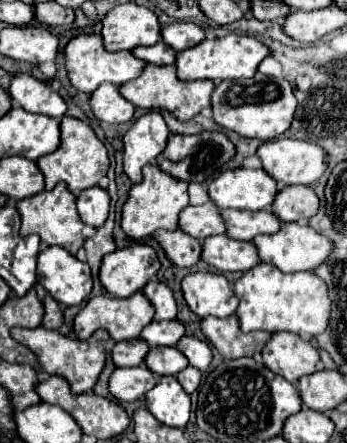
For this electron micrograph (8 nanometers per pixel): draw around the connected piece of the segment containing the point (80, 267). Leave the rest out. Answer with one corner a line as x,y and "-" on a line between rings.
44,247
36,267
38,283
60,303
80,305
92,291
92,275
88,263
78,261
62,247

